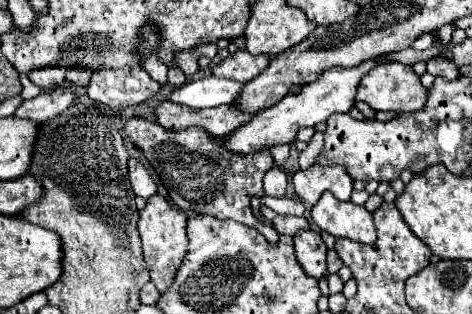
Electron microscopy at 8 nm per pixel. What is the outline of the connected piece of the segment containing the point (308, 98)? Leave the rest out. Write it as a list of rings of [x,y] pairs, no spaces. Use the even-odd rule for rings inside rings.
[[[370,58],[366,62],[362,62],[356,68],[328,68],[328,72],[324,72],[318,80],[314,80],[312,84],[306,84],[302,88],[302,92],[298,94],[288,94],[284,96],[278,104],[258,112],[248,124],[236,128],[228,142],[226,148],[230,152],[236,154],[252,154],[262,150],[262,146],[270,148],[274,144],[284,144],[284,142],[292,142],[298,134],[300,128],[306,126],[314,126],[318,122],[326,122],[328,116],[336,114],[336,112],[350,112],[350,108],[354,106],[354,98],[356,98],[356,88],[360,86],[360,80],[380,62],[386,62],[382,58]]]

